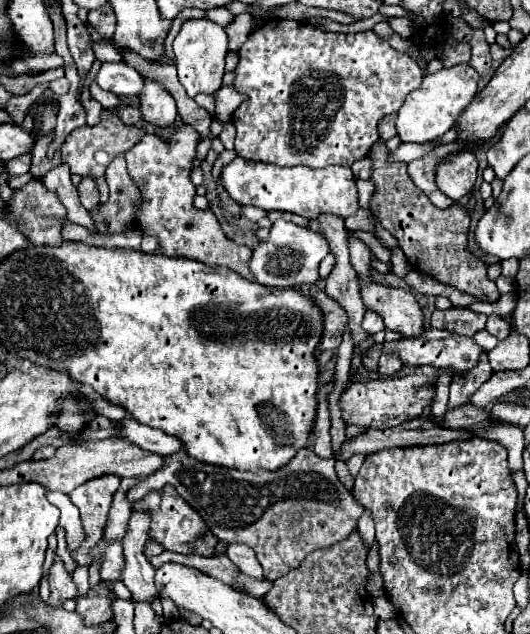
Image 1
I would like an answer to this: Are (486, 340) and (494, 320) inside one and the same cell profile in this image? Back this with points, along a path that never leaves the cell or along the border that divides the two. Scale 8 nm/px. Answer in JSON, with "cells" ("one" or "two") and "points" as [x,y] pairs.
{"cells":"two","points":[[485,329],[489,333],[491,333],[491,335],[497,337],[497,339],[500,342]]}

